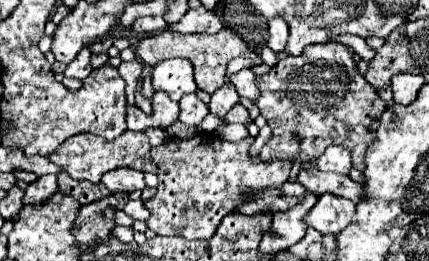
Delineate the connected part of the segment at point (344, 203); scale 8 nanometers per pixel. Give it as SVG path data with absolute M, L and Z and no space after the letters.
M321 194L319 202L305 216L305 224L313 226L321 234L339 234L352 223L353 216L355 204L351 200L333 194Z

